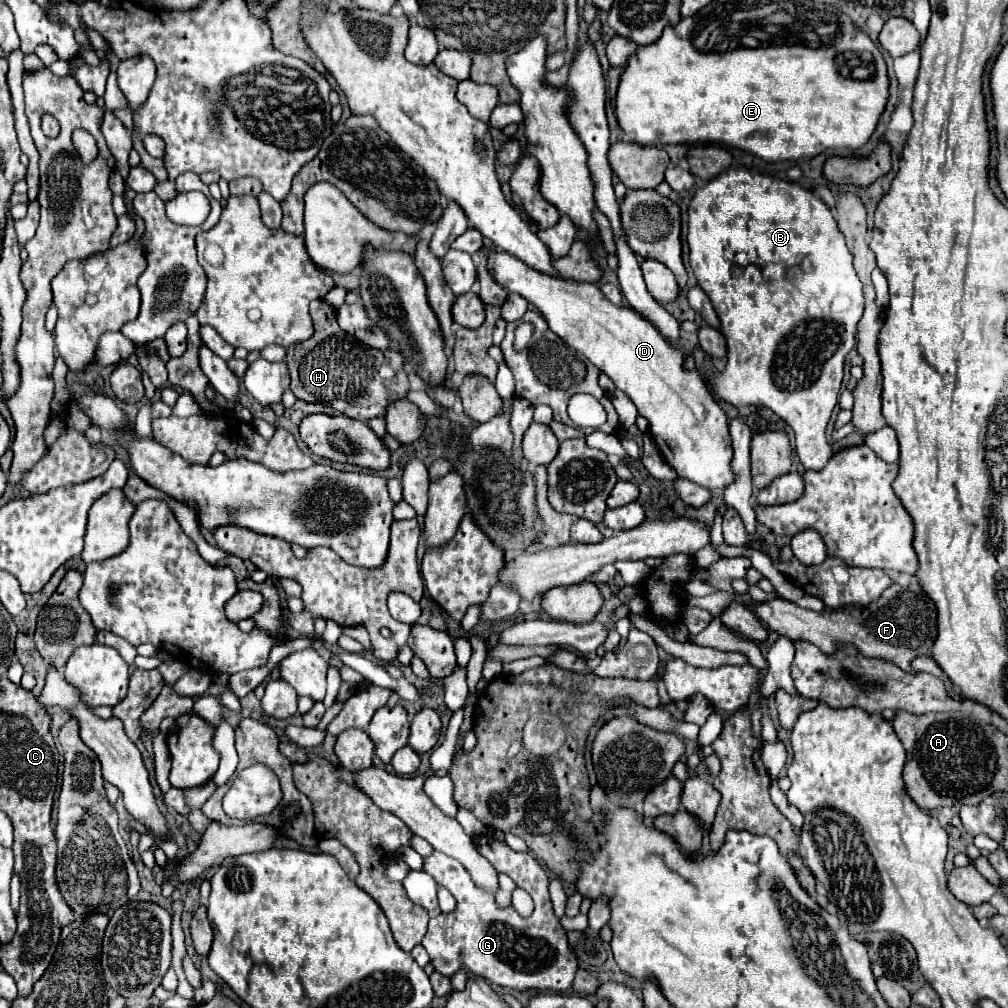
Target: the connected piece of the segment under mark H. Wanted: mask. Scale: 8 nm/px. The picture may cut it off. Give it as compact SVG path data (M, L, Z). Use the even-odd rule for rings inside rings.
M322 299L310 303L310 315L314 321L314 335L302 345L290 347L286 355L286 365L292 377L290 389L298 399L328 405L346 417L368 421L372 417L384 417L388 403L406 397L408 375L402 365L392 365L396 377L390 381L378 375L382 361L390 361L390 357L386 357L388 353L362 345L356 337L342 331L336 323L334 309Z

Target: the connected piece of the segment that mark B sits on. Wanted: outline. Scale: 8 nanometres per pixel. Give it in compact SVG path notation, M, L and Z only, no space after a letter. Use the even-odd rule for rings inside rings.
M730 167L728 171L720 173L716 179L704 183L692 197L692 203L688 207L688 217L690 217L690 221L688 221L690 265L694 269L698 285L710 297L710 301L716 309L716 315L722 319L722 329L724 329L724 335L728 339L728 365L726 365L726 369L717 373L700 371L703 374L702 377L710 383L710 387L718 399L722 399L734 407L758 403L758 405L766 405L768 409L772 409L778 417L782 417L794 429L796 453L798 453L802 465L806 469L816 469L816 471L822 469L832 457L832 449L826 441L826 423L828 423L830 413L832 413L836 399L838 399L846 355L856 347L856 325L858 325L862 311L864 311L862 283L856 275L854 257L852 257L852 251L846 247L844 233L838 229L838 223L836 223L830 207L822 199L818 199L810 189L804 189L802 185L792 183L792 181L782 181L778 177L752 173L744 167L740 167L740 169Z

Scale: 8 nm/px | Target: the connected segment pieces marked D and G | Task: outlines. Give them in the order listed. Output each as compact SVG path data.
M502 251L490 253L490 273L506 291L528 299L566 345L606 373L620 391L626 391L640 415L648 419L660 453L676 469L678 477L710 491L722 491L732 481L732 445L726 415L702 377L696 371L682 369L682 353L670 349L666 339L654 331L654 325L634 315L630 307L610 303L592 283L538 273Z
M480 835L474 839L474 843L496 871L512 877L514 883L534 899L534 913L524 919L512 907L498 909L494 895L478 889L468 871L456 859L434 851L424 859L424 871L444 885L456 897L458 905L452 913L438 915L428 923L422 945L430 955L430 963L446 977L454 975L458 969L468 969L486 981L516 991L534 989L540 993L564 993L572 987L578 963L576 955L568 947L566 931L552 911L546 871L530 853L516 853L508 845L496 841L492 835Z

